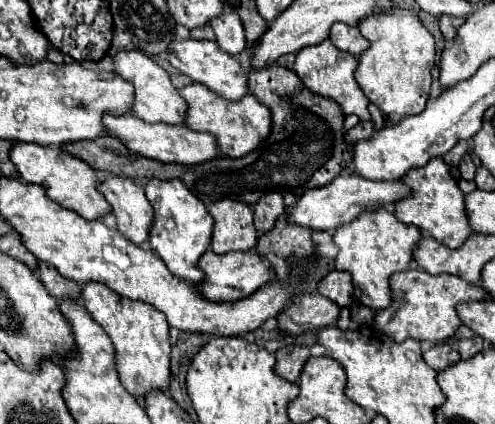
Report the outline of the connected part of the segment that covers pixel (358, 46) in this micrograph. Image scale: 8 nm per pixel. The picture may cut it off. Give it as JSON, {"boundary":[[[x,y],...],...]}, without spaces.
{"boundary":[[[336,23],[332,25],[330,29],[330,41],[346,51],[346,53],[352,53],[352,55],[362,55],[362,51],[366,51],[370,45],[368,41],[360,35],[360,31],[356,31],[356,27],[348,27],[346,23]]]}

